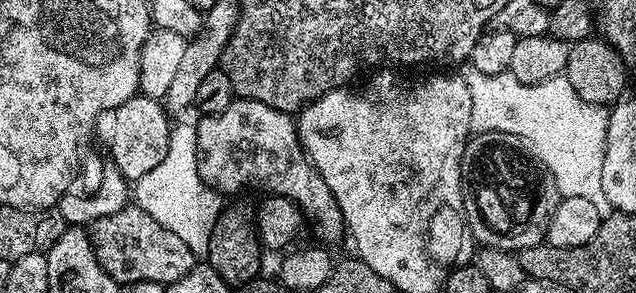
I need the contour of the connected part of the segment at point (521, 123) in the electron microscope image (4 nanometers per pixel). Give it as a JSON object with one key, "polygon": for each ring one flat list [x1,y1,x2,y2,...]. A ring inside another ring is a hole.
{"polygon":[[470,67,464,77,467,90,471,90,471,129,474,133,502,132,508,136,516,136,518,140,531,146,533,155,553,175,562,197,587,198,587,202,595,202,595,210,602,213,609,208,603,186,603,154,610,114,608,107,583,102,583,98,579,98,579,94,564,75,551,78,547,82,524,84,509,71,479,74,479,70]]}

